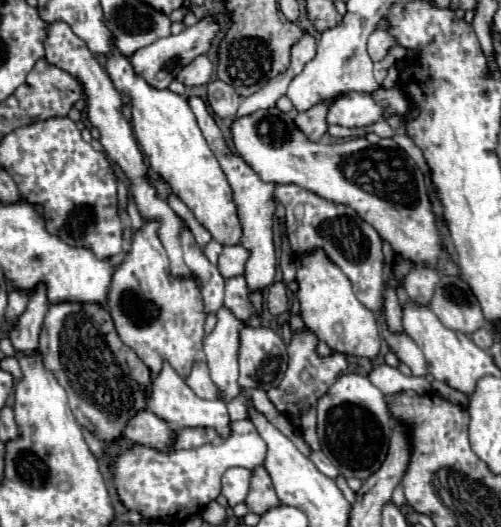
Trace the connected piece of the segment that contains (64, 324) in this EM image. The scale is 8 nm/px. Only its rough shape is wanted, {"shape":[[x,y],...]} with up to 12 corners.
{"shape":[[98,304],[50,306],[38,352],[104,444],[152,374]]}

